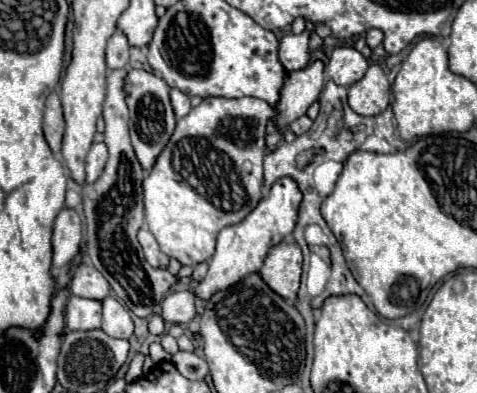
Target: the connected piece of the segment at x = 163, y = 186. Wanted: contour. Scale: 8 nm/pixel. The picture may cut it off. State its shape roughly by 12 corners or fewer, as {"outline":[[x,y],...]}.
{"outline":[[325,64],[279,104],[205,98],[143,180],[161,252],[207,262],[263,186],[267,122],[317,102]]}

